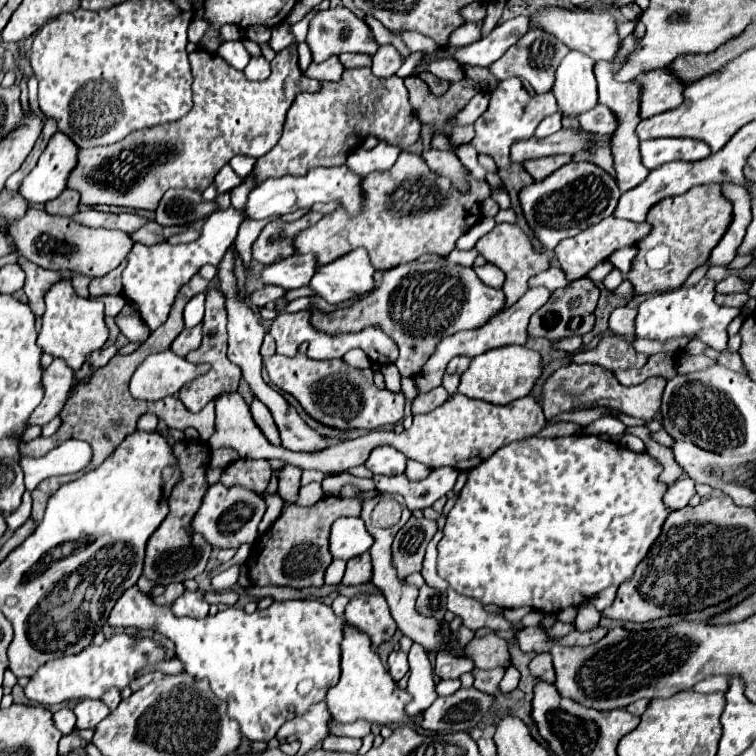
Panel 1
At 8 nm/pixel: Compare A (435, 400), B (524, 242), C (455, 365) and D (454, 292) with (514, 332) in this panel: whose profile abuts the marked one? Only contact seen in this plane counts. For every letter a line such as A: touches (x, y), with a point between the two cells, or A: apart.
A: touches (431, 389)
B: touches (518, 298)
C: touches (454, 357)
D: touches (452, 335)

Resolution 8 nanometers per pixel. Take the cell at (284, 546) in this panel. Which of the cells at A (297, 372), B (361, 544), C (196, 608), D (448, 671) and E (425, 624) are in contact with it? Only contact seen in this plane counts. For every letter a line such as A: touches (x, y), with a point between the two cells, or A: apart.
A: apart
B: touches (330, 531)
C: apart
D: apart
E: touches (361, 507)

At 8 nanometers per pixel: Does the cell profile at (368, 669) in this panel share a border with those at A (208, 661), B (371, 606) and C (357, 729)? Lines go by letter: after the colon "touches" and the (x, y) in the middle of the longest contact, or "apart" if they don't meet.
A: touches (339, 662)
B: touches (362, 631)
C: touches (351, 721)

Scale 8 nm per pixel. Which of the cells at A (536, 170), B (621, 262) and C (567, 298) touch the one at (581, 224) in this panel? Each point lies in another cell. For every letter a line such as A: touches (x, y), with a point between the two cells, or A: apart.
A: touches (553, 171)
B: apart
C: apart

